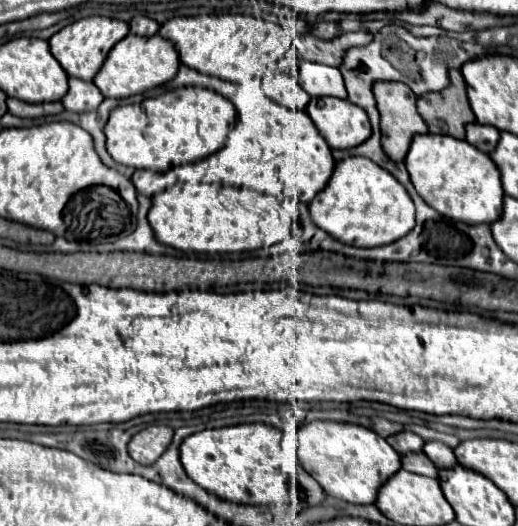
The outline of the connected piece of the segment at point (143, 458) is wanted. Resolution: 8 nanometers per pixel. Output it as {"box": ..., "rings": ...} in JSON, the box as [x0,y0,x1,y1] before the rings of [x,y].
{"box":[128,425,174,465],"rings":[[[150,425],[136,433],[128,443],[130,457],[142,465],[152,465],[172,443],[174,429],[166,425]]]}

